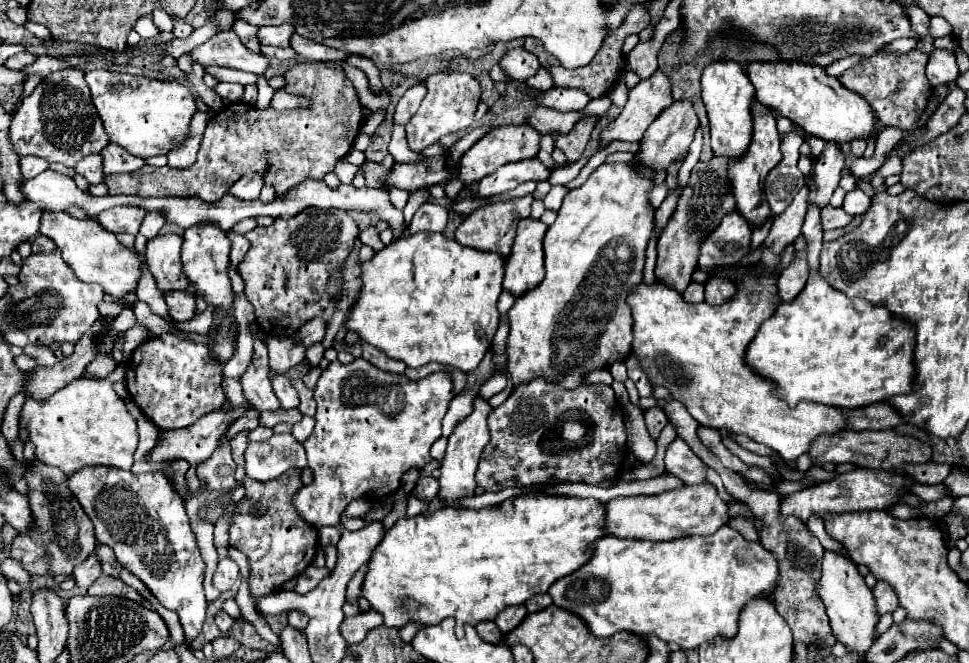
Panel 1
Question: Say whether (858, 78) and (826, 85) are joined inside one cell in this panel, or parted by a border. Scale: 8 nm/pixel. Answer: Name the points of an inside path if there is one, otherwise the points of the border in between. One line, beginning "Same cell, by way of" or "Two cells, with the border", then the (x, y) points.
Two cells, with the border (838, 77), (845, 88), (859, 93), (859, 96), (862, 96), (871, 105), (878, 120), (878, 126)

